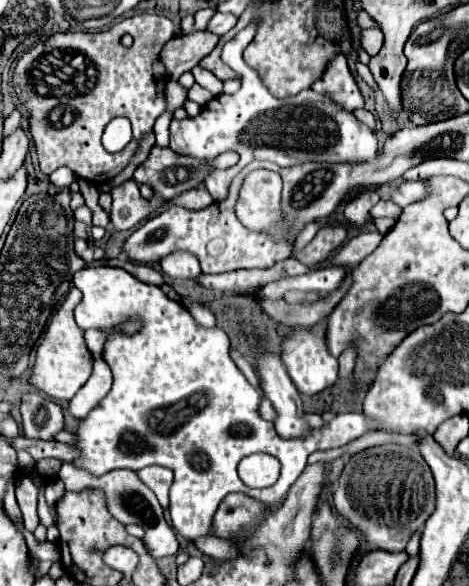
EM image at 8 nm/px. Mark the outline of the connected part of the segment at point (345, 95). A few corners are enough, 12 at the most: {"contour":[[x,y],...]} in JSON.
{"contour":[[344,54],[328,62],[312,90],[328,94],[350,112],[364,98]]}

